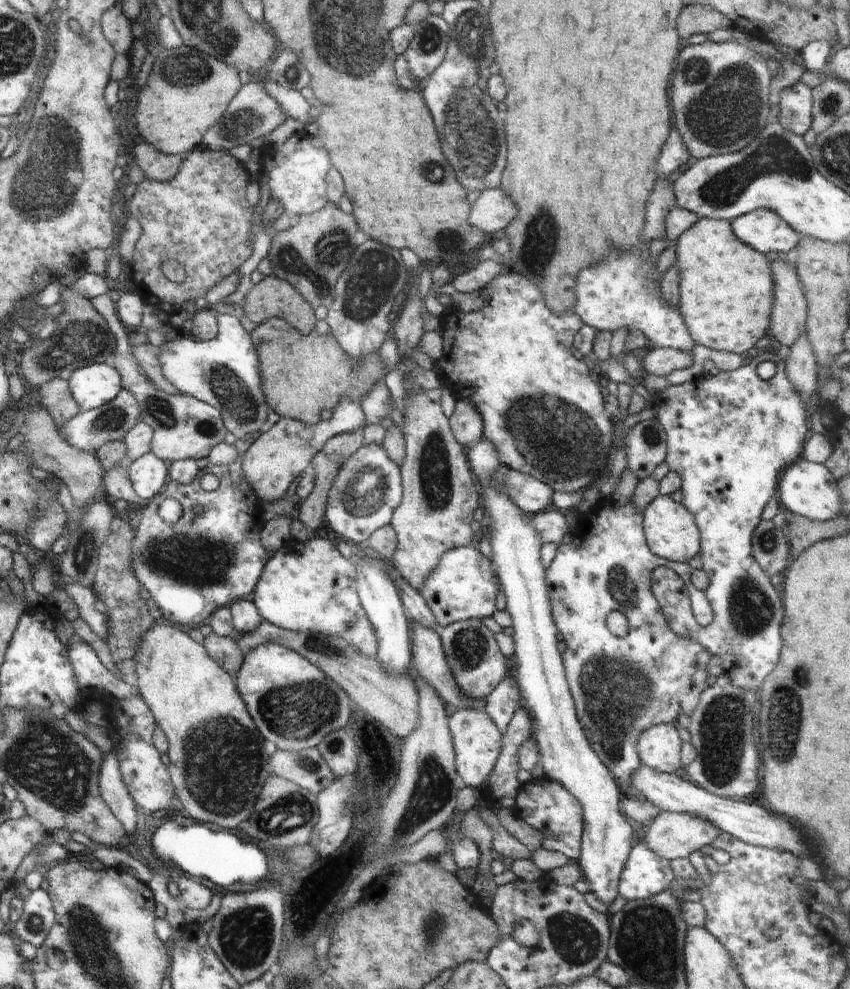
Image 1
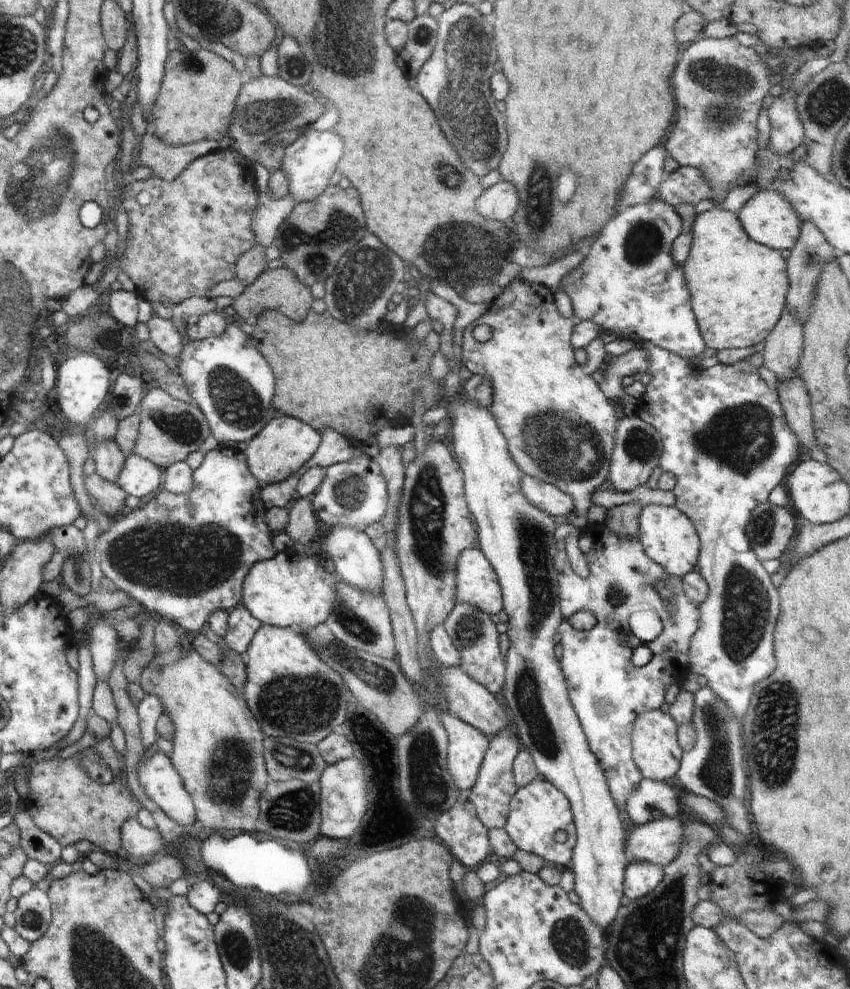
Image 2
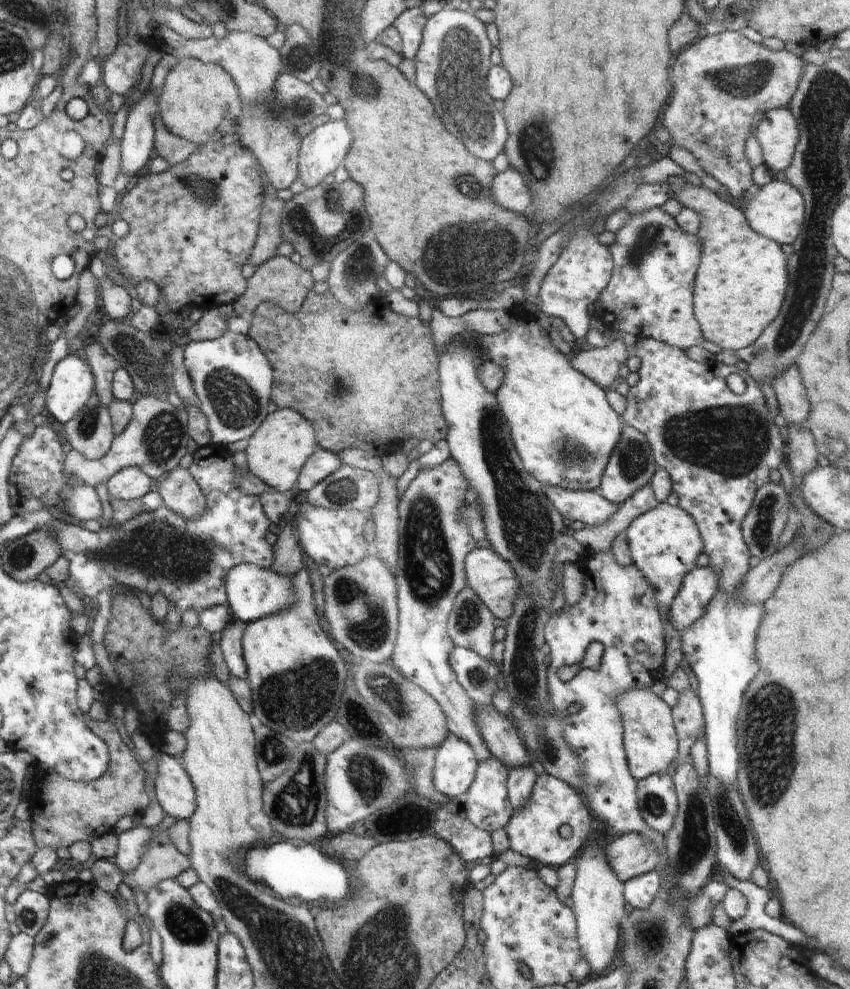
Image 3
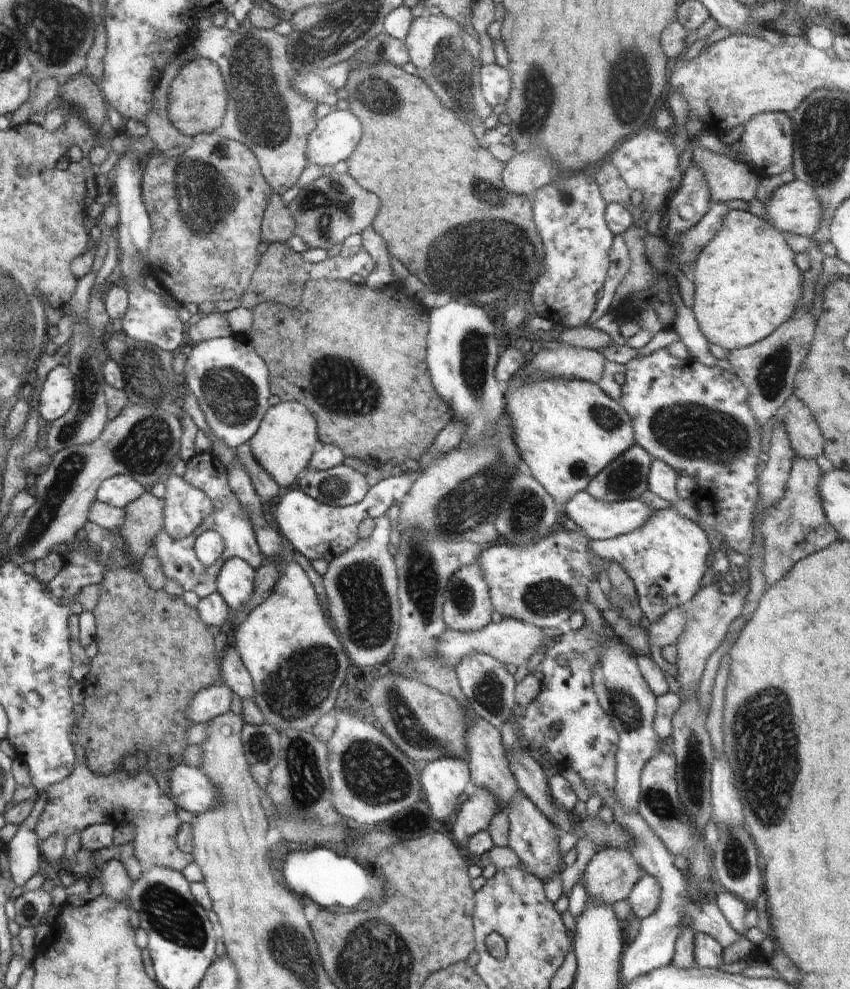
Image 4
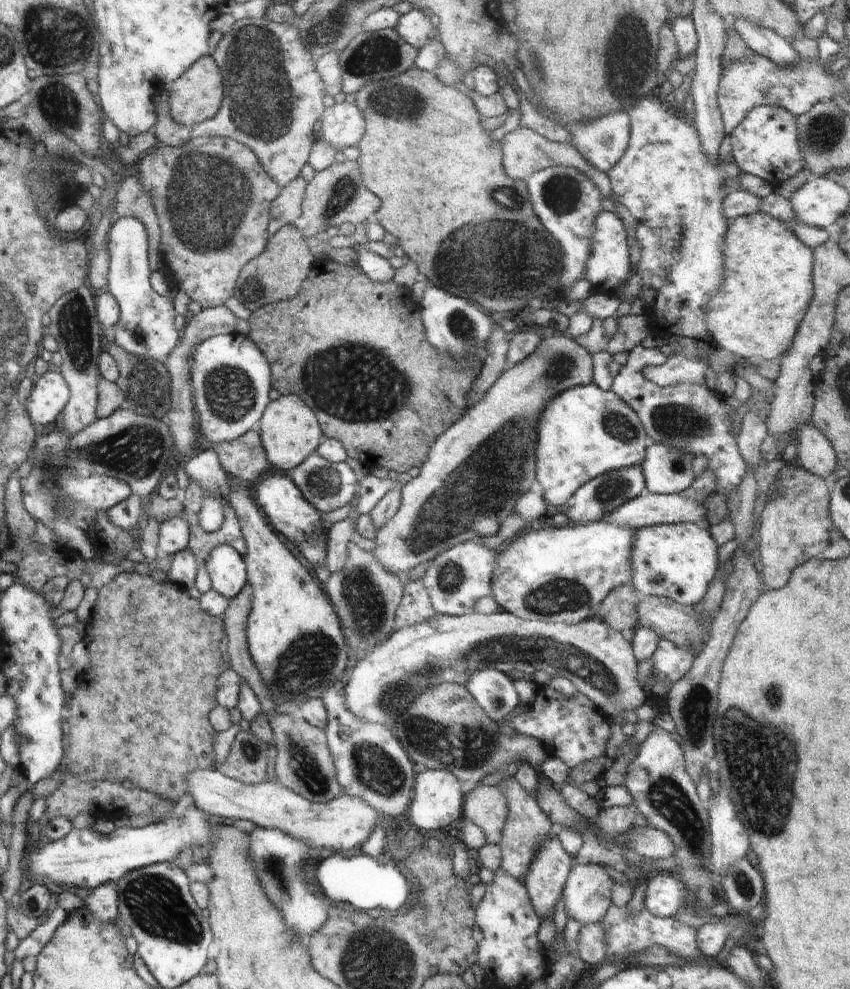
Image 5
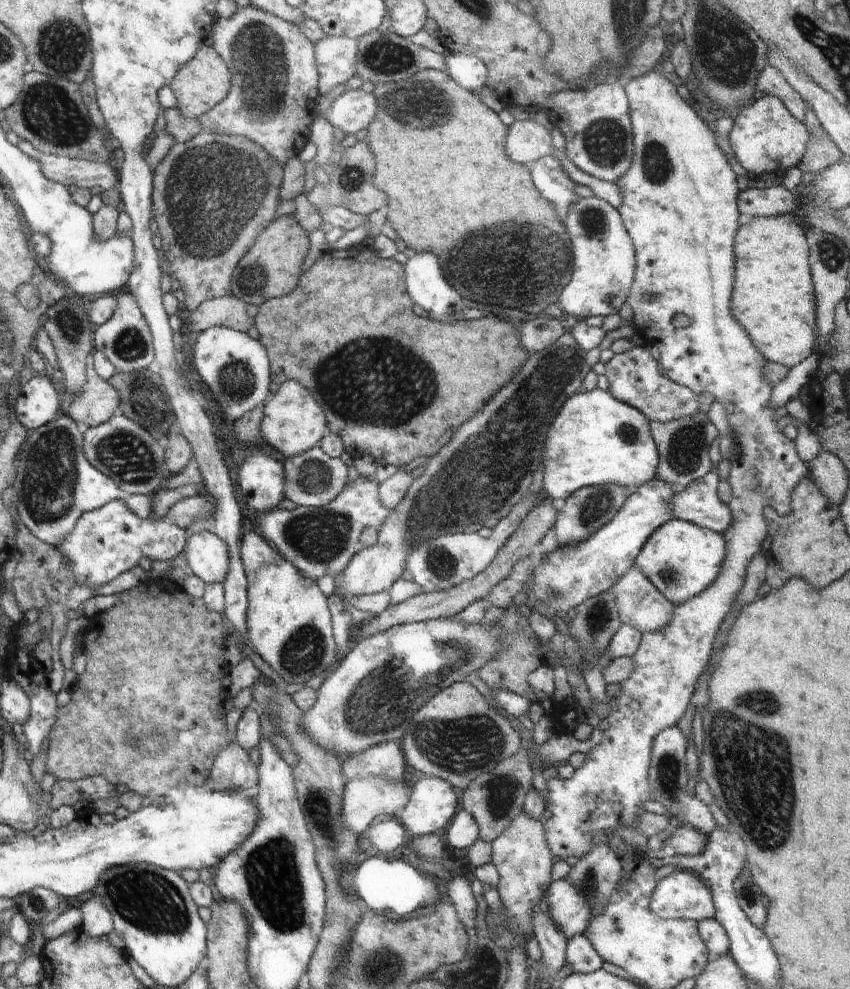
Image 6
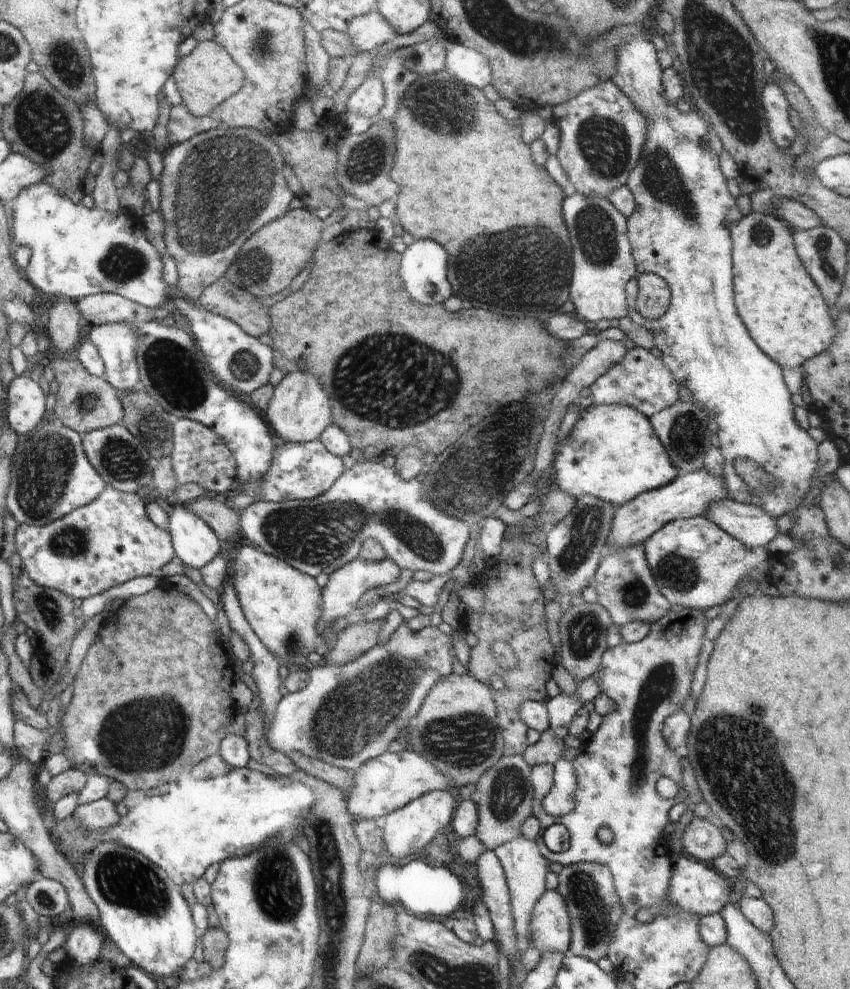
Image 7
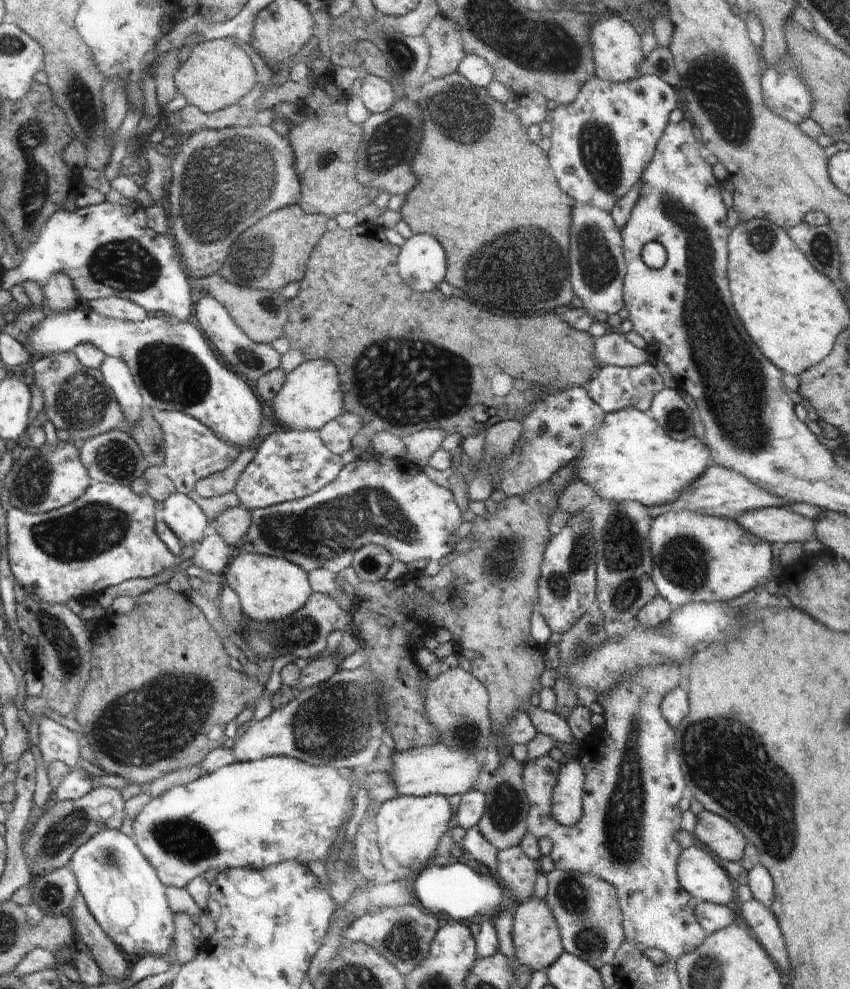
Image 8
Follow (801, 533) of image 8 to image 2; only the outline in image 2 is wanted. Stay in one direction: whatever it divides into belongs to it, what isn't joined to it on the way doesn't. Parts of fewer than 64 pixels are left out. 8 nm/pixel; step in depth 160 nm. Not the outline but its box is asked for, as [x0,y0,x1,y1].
[520,474,573,520]

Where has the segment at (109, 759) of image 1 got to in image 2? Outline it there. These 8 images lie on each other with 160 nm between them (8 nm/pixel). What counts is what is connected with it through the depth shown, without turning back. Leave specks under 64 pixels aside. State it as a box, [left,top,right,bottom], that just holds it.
[118,817,162,862]

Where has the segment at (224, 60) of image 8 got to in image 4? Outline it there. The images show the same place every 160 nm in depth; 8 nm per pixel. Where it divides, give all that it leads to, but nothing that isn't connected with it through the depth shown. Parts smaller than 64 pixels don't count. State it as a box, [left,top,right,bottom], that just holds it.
[169,57,227,139]

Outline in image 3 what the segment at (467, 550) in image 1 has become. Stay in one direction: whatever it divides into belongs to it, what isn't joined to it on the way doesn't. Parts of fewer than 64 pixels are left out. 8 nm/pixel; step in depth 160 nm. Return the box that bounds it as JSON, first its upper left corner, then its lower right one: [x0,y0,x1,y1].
[466,545,521,618]

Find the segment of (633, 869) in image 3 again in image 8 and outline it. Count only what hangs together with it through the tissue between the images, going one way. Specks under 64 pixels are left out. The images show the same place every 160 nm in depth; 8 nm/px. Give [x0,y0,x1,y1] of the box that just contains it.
[512,898,563,971]

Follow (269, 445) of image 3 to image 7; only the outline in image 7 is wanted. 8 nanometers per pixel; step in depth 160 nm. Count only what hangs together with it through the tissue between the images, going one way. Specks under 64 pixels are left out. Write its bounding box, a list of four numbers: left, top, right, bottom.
[264,370,331,443]

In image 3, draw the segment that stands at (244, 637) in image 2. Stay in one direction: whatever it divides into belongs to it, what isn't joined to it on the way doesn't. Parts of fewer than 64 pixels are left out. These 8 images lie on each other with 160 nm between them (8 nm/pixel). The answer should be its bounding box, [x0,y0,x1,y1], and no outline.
[219,619,247,679]

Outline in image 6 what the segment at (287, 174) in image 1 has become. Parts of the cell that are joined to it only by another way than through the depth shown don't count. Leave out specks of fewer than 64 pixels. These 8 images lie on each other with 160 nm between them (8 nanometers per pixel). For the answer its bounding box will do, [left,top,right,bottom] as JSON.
[325,90,376,136]

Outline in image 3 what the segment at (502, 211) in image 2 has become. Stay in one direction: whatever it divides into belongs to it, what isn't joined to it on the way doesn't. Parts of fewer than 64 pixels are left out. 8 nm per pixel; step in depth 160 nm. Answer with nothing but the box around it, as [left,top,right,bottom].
[492,170,532,215]

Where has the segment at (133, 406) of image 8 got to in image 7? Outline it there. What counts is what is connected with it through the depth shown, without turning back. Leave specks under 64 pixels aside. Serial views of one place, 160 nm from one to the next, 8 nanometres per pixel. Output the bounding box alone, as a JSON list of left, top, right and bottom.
[85,322,139,391]

